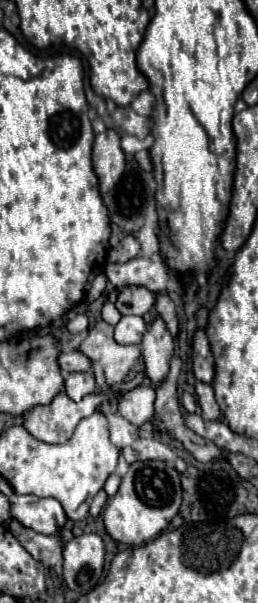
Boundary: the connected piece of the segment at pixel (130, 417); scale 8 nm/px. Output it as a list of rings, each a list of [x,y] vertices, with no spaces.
[[[137,386],[121,394],[117,402],[117,412],[133,426],[143,426],[153,416],[153,402],[155,390],[151,386]]]

